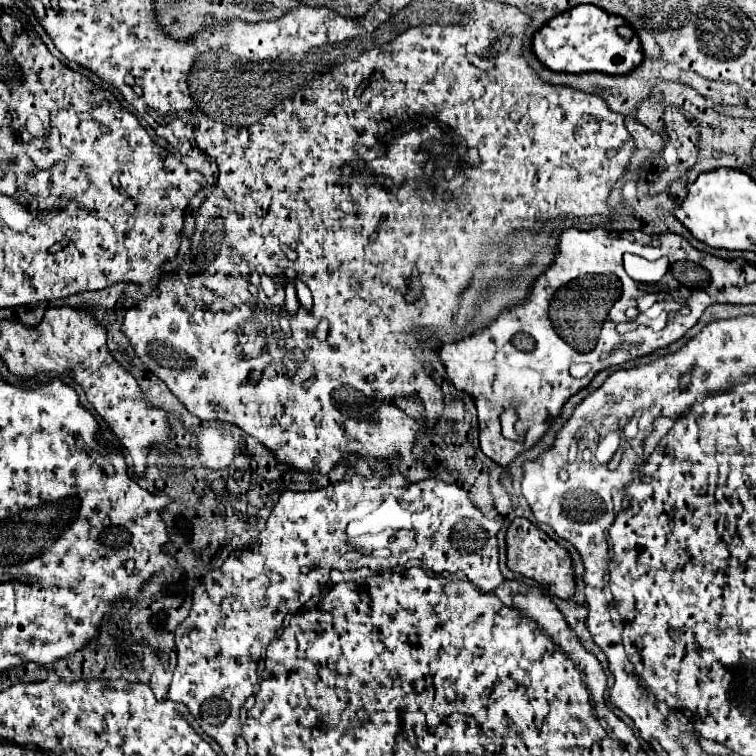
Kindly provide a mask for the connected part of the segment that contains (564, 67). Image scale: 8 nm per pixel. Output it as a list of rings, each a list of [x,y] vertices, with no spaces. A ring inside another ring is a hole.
[[[579,4],[561,12],[559,16],[545,22],[533,36],[533,54],[555,72],[607,72],[627,74],[643,62],[643,50],[639,38],[619,36],[617,28],[627,24],[621,16],[603,12],[591,4]]]

